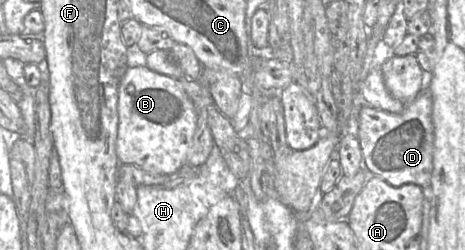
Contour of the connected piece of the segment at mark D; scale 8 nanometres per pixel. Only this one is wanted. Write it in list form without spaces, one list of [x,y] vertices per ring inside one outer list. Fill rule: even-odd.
[[[429,87],[407,103],[402,113],[395,114],[364,105],[359,114],[357,137],[366,171],[393,187],[416,184],[431,187],[434,151],[433,96]]]

